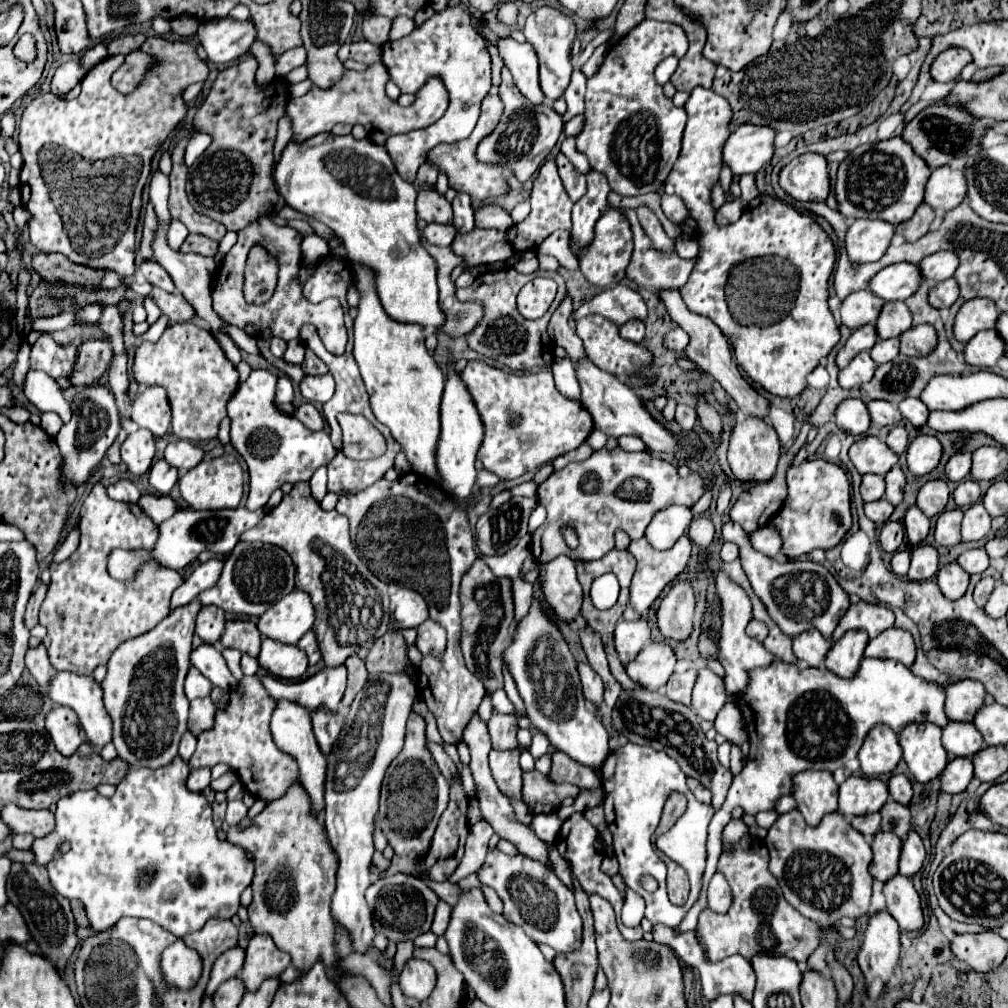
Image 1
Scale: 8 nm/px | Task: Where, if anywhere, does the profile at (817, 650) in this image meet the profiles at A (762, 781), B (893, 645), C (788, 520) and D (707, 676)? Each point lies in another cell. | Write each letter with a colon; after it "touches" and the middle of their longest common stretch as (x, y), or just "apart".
A: touches (807, 665)
B: apart
C: apart
D: apart

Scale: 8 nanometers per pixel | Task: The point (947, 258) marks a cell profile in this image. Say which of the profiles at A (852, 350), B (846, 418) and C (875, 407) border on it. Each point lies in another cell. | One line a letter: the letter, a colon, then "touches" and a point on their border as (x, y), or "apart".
A: apart
B: apart
C: apart

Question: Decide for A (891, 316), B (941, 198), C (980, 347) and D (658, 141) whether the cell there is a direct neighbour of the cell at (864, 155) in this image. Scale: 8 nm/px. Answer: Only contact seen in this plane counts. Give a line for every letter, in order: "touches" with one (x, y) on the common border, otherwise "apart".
A: apart
B: touches (926, 185)
C: apart
D: apart

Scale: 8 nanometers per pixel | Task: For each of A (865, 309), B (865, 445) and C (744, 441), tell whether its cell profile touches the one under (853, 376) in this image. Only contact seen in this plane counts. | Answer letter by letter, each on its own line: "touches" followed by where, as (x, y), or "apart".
A: apart
B: apart
C: apart

